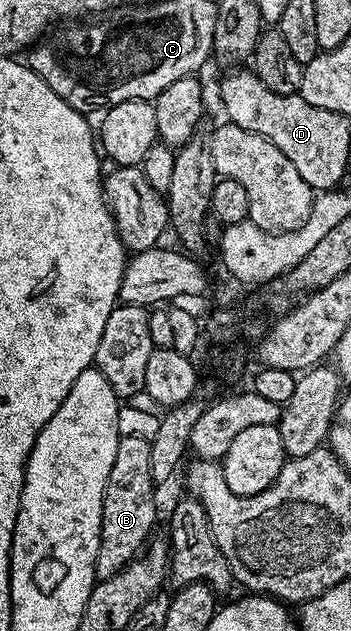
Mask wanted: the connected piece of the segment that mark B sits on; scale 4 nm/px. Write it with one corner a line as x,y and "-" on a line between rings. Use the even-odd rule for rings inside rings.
122,436
117,443
115,463
103,495
101,516
101,542
97,552
96,580
105,581
123,571
154,536
153,524
157,521
157,497
153,494
155,482
151,475
150,438
-
153,533
153,534
152,534

